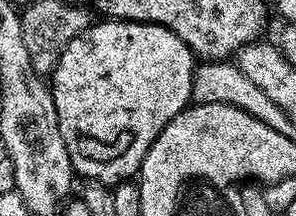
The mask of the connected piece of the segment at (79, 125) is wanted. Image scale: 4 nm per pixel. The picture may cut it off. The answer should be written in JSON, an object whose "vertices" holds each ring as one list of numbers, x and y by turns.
{"vertices":[[92,22,86,31,83,31,77,37,73,37,73,41,69,41,69,45,65,45,65,49,59,54,57,65,49,76,49,88,56,105,57,121,60,125,61,136,64,137,65,149,68,150,69,161,72,162,74,174,80,180,83,178,83,181,104,185,114,185,130,180,138,172,139,167,143,164,145,153,151,148,153,141,161,133,161,129,165,129,165,125,169,125,169,121,173,121,173,117,180,115,192,102,191,86,197,70,196,56,191,54,191,50,185,45,185,41,181,41,181,37,177,37,169,29,165,29,156,23,110,22]]}

